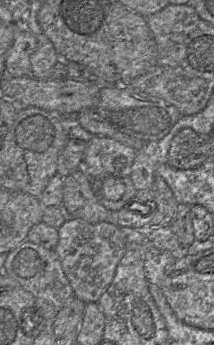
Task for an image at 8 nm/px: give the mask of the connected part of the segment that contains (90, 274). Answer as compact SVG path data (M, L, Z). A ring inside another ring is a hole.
M71 218L58 228L58 234L59 241L54 250L61 260L75 297L85 303L98 302L112 282L125 253L126 240L120 227L109 221L90 224Z

